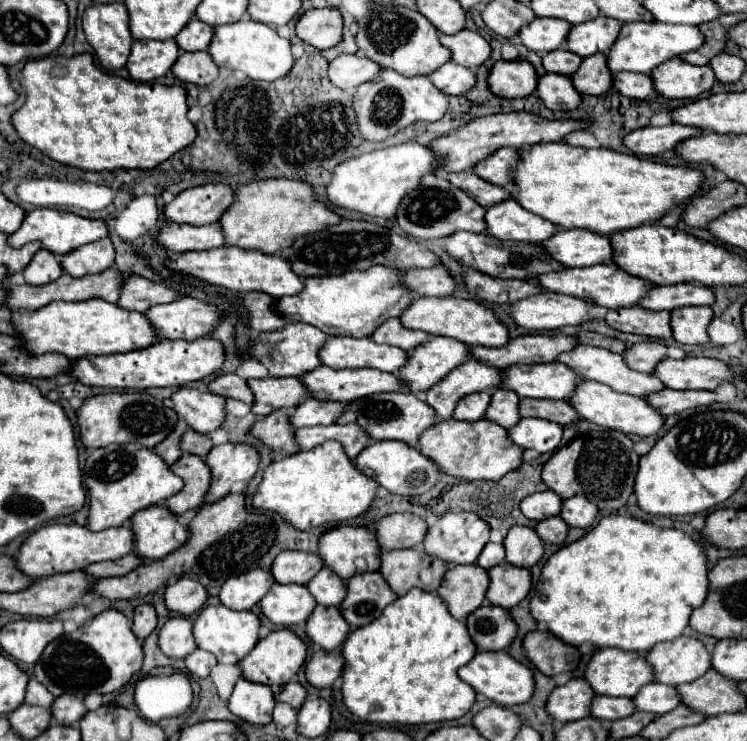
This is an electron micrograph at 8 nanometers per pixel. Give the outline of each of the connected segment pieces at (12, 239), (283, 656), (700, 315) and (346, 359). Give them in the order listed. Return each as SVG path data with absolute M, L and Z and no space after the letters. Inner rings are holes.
M37 208L37 210L29 212L23 220L23 226L9 236L9 244L23 246L27 242L41 240L43 248L51 250L57 256L65 256L65 254L77 250L79 246L91 244L91 242L107 238L107 236L109 236L109 228L107 228L105 220L91 220L91 218L83 218L83 216L65 212L65 210L57 210L57 208Z
M283 628L283 630L271 632L267 638L259 640L255 644L255 648L237 664L241 668L241 678L247 678L249 682L255 682L255 684L279 688L279 686L287 684L299 672L299 668L305 662L305 656L307 656L307 646L303 644L303 640L299 640L291 630Z
M687 306L671 312L673 338L681 344L709 344L707 328L713 320L709 306Z
M333 336L319 350L319 358L331 368L377 368L397 374L397 370L405 366L409 352L397 346L377 344L371 338L355 340Z

